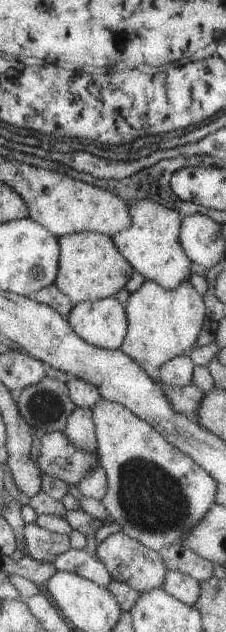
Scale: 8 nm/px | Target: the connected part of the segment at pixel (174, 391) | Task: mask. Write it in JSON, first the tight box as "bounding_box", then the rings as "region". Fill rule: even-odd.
{"bounding_box":[155,379,203,422],"region":[[[161,379],[155,381],[155,385],[159,385],[159,389],[163,391],[165,399],[171,403],[171,409],[191,421],[197,422],[197,409],[199,409],[199,401],[203,399],[203,391],[194,384],[185,387],[167,387]]]}

